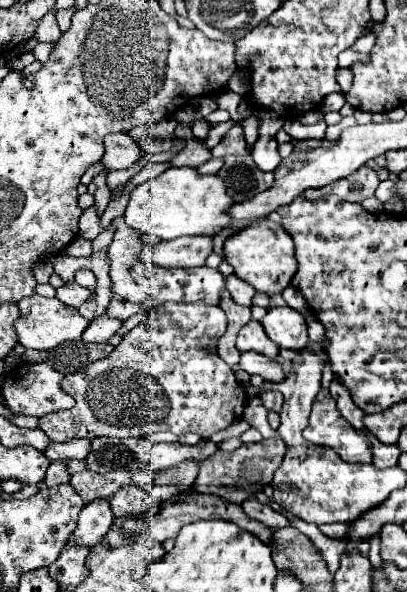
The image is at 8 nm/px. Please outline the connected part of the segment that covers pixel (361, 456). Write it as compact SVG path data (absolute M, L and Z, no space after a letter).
M323 388L323 394L315 400L309 426L305 428L307 442L333 448L341 460L351 464L371 464L371 446L361 430L351 428L347 420L339 414L335 400Z

